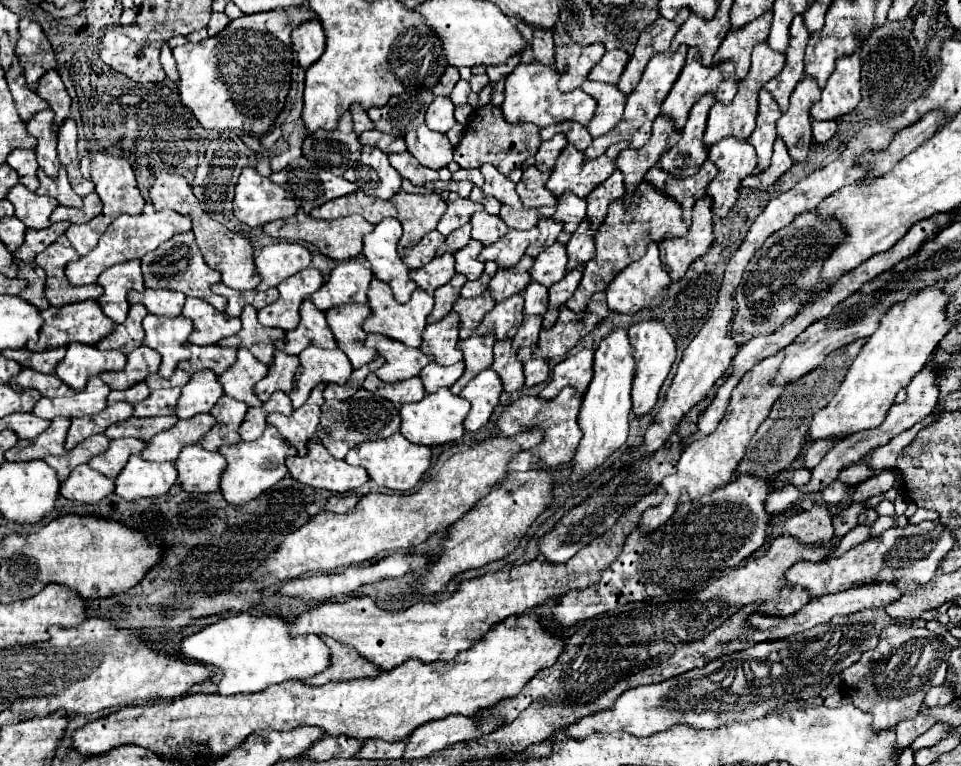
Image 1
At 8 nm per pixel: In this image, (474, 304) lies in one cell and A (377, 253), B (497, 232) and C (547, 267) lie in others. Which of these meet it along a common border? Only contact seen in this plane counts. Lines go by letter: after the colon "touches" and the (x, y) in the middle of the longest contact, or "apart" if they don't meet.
A: apart
B: apart
C: apart

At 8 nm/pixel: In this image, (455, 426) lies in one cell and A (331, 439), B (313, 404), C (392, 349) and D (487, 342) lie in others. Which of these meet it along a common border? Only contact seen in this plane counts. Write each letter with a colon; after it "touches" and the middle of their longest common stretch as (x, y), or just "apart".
A: touches (400, 418)
B: apart
C: apart
D: touches (453, 392)

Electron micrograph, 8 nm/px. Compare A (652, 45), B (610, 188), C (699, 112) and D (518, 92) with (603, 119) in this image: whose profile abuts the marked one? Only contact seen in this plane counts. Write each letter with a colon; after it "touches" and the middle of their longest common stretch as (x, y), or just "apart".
A: touches (621, 90)
B: apart
C: apart
D: touches (593, 99)

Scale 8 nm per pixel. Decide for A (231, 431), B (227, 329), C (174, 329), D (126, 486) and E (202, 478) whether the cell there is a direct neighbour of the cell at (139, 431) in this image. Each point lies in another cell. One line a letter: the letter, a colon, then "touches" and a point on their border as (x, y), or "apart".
A: apart
B: apart
C: apart
D: apart
E: apart

